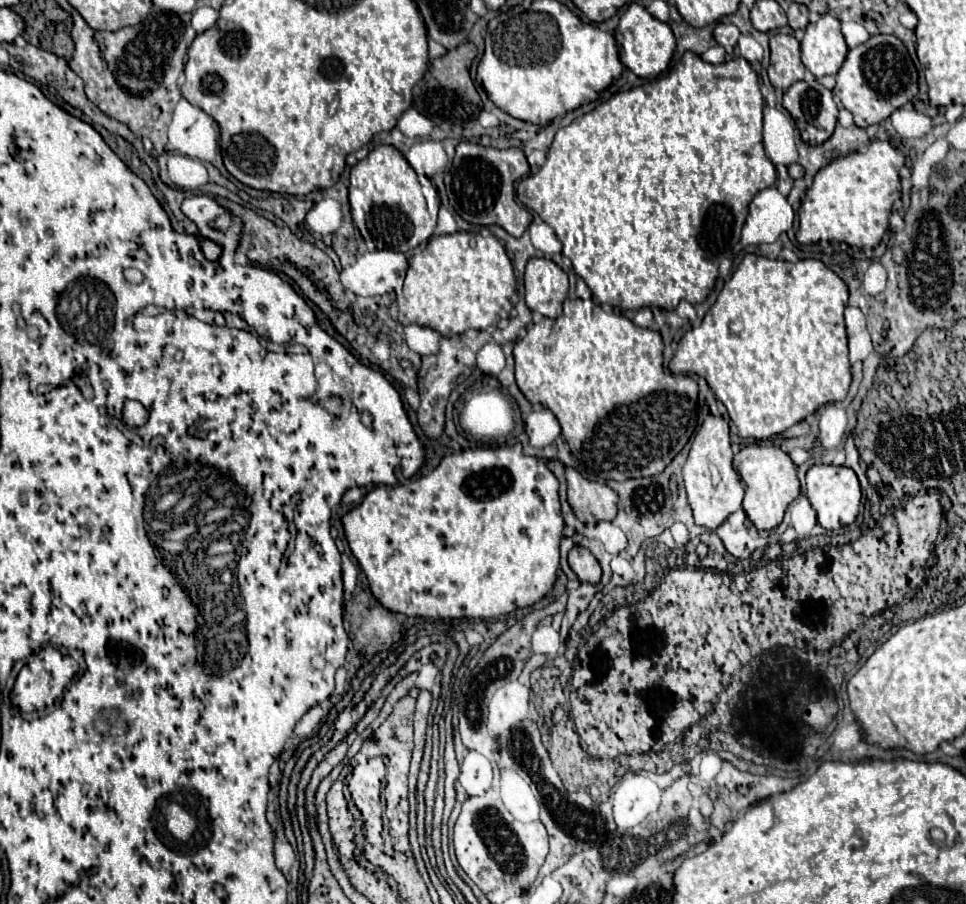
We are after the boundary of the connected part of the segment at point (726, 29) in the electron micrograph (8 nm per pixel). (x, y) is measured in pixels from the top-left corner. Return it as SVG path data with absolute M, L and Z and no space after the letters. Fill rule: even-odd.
M720 22L714 28L714 38L726 50L726 54L732 56L734 46L736 46L736 42L740 38L740 30L734 24L730 24L730 22Z

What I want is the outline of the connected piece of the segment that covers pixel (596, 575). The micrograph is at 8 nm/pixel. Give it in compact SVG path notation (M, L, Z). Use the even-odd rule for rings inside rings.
M574 546L568 554L568 564L574 570L574 574L580 578L580 582L588 582L588 584L600 582L602 570L590 550L586 550L582 546Z

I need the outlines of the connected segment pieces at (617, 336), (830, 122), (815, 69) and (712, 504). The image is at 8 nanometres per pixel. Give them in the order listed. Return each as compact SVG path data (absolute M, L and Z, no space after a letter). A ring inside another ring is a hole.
M566 299L564 302L564 312L556 319L542 318L540 322L536 322L532 328L528 328L526 336L522 340L516 342L514 346L514 362L516 362L516 382L518 388L522 390L522 394L530 400L530 402L538 402L544 408L552 410L554 416L558 418L560 426L562 426L562 434L572 450L572 456L578 462L578 470L594 482L608 482L608 480L628 480L628 478L642 478L642 476L654 476L660 474L672 460L674 456L686 446L686 442L690 440L694 428L696 428L696 398L698 398L698 384L688 378L688 375L682 374L666 374L662 368L662 336L658 330L650 330L650 328L640 328L634 322L630 322L618 308L614 308L613 312L603 310L599 304L594 304L592 299Z
M796 82L784 92L784 108L794 118L800 136L808 144L822 144L836 126L838 106L828 88L820 82Z
M822 14L804 30L802 62L816 76L836 74L848 54L848 46L840 32L840 22L832 14Z
M708 416L695 434L688 460L684 464L684 484L688 492L688 502L694 512L694 522L716 530L732 512L742 508L744 488L740 476L732 468L732 448L730 448L729 421L722 416Z

